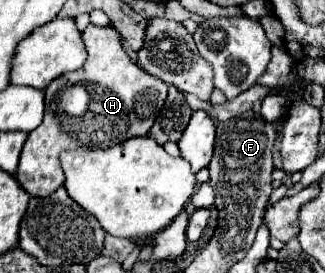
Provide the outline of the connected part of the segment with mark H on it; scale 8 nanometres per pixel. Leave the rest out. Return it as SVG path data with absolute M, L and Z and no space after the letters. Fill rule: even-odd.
M87 25L83 41L89 53L85 65L49 83L45 89L43 123L29 133L21 151L17 181L33 197L51 195L63 185L63 171L59 165L59 155L63 151L75 151L79 147L109 149L131 137L147 135L155 123L155 111L167 97L167 85L131 61L115 27ZM141 103L153 105L155 109L141 115Z

